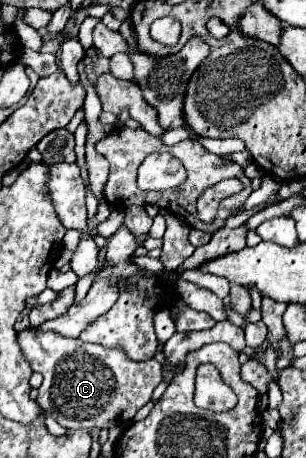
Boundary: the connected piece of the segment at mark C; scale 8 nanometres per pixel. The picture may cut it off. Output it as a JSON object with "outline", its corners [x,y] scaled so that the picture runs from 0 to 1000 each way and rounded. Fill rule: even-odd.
{"outline":[[[118,716],[65,721],[52,747],[72,777],[98,790],[98,803],[144,821],[118,869],[124,886],[196,930],[229,939],[301,930],[359,934],[431,917],[529,834],[516,786],[438,790],[418,786],[392,760],[281,751],[261,738],[216,738],[190,725],[131,725]]]}

